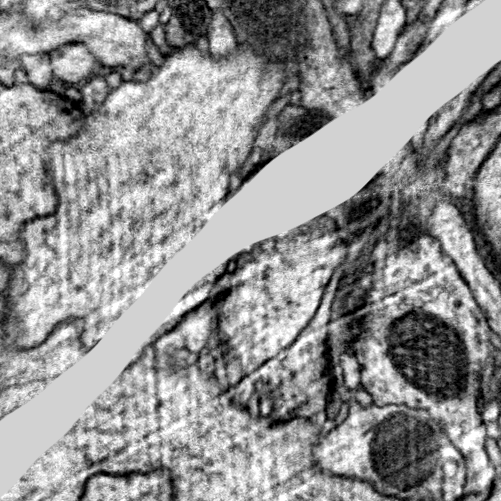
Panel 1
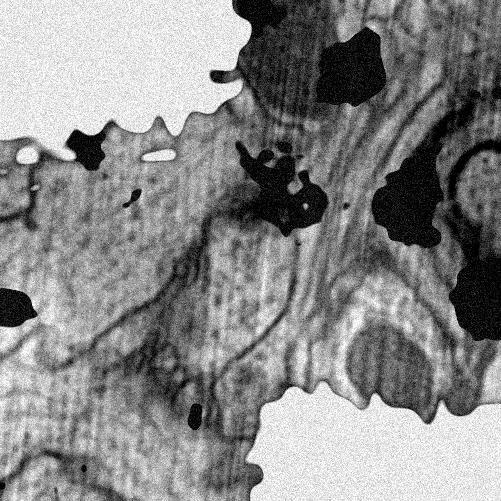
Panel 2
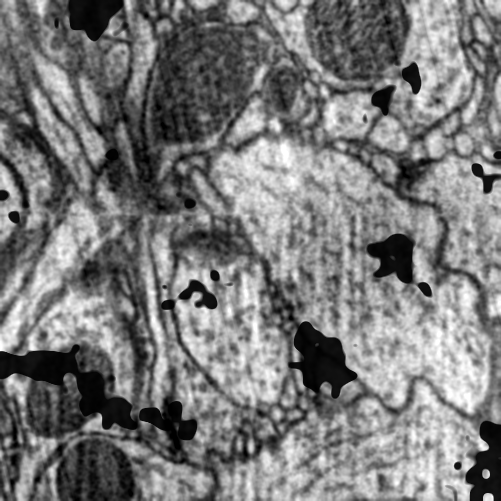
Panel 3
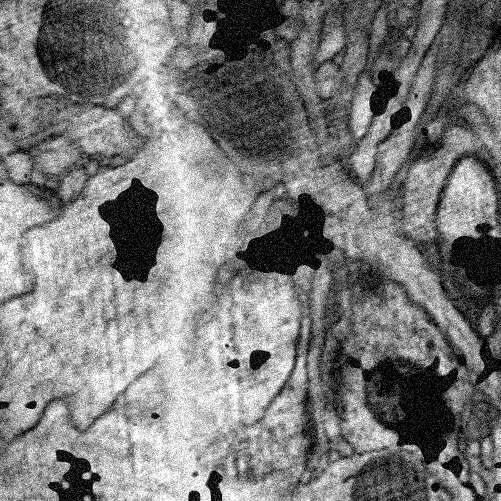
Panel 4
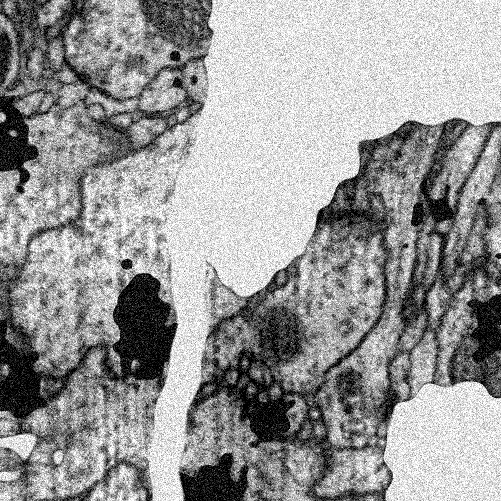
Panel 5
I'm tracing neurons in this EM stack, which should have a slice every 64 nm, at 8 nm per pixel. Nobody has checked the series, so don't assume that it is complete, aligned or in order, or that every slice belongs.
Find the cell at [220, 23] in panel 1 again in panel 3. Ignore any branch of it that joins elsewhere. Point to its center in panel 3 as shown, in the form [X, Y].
[253, 121]

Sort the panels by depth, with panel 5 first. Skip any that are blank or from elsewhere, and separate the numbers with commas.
5, 2, 3, 4, 1

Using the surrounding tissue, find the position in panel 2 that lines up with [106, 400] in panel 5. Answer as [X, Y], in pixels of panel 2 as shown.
[34, 390]

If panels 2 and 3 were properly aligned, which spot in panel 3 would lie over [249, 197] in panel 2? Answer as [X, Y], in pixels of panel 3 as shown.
[225, 230]

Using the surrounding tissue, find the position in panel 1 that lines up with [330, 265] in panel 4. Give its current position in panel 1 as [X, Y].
[374, 221]

